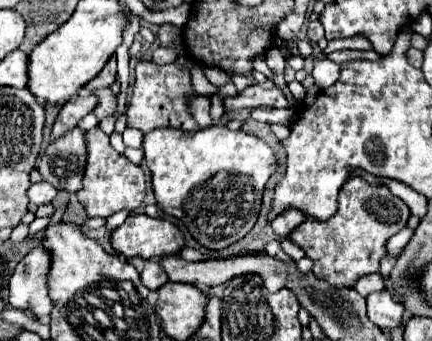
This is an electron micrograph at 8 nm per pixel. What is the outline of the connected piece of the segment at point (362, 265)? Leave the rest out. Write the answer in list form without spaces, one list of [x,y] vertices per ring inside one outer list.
[[[353,176],[341,188],[339,210],[331,220],[305,220],[289,238],[313,260],[313,272],[319,278],[337,288],[353,288],[361,276],[379,270],[379,262],[387,254],[387,240],[405,228],[409,216],[407,204],[393,196],[387,186],[371,186],[363,178]]]

